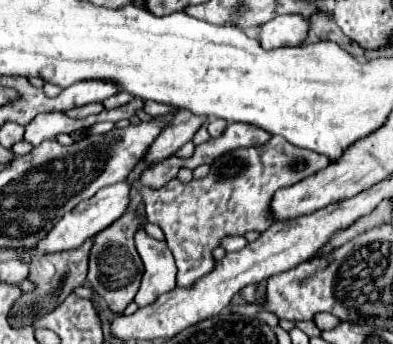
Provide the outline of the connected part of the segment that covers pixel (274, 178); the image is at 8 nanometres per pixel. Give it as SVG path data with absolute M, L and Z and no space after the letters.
M272 136L264 146L224 154L202 180L192 180L190 184L174 180L162 186L162 190L138 186L146 206L146 220L164 230L168 248L174 254L178 266L176 286L190 288L198 278L210 274L216 266L212 250L218 248L226 236L246 234L246 230L266 230L272 224L270 204L274 192L304 180L328 164L330 160L324 154L300 150L282 136Z

